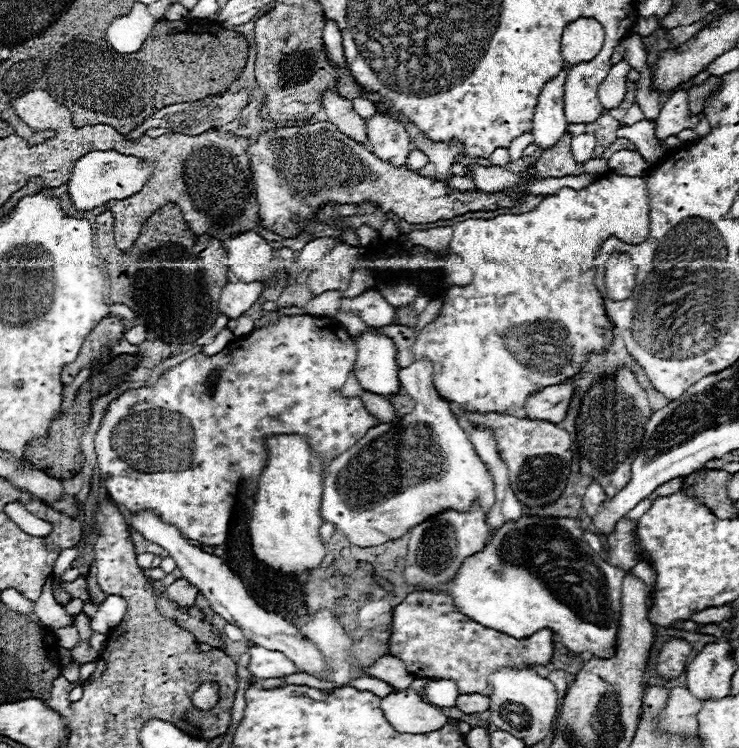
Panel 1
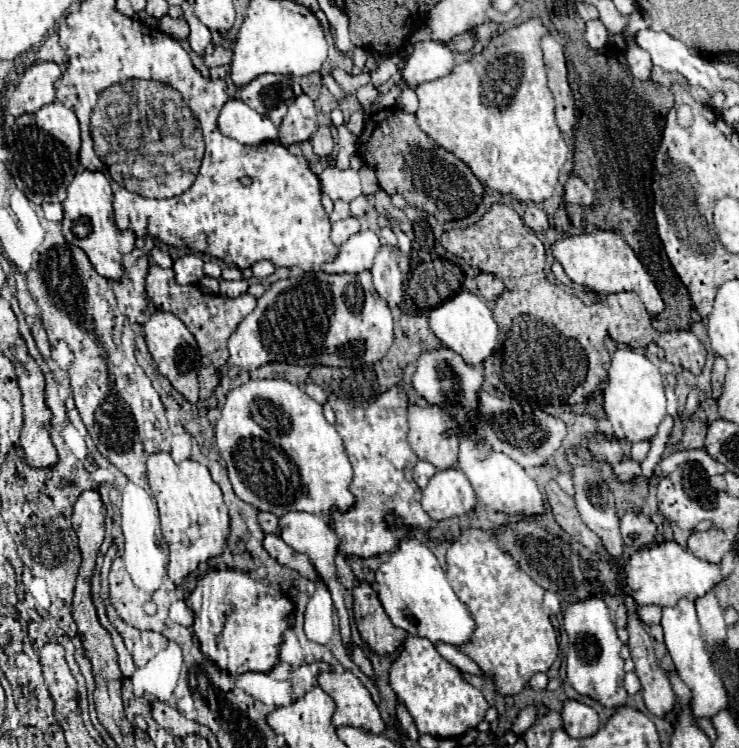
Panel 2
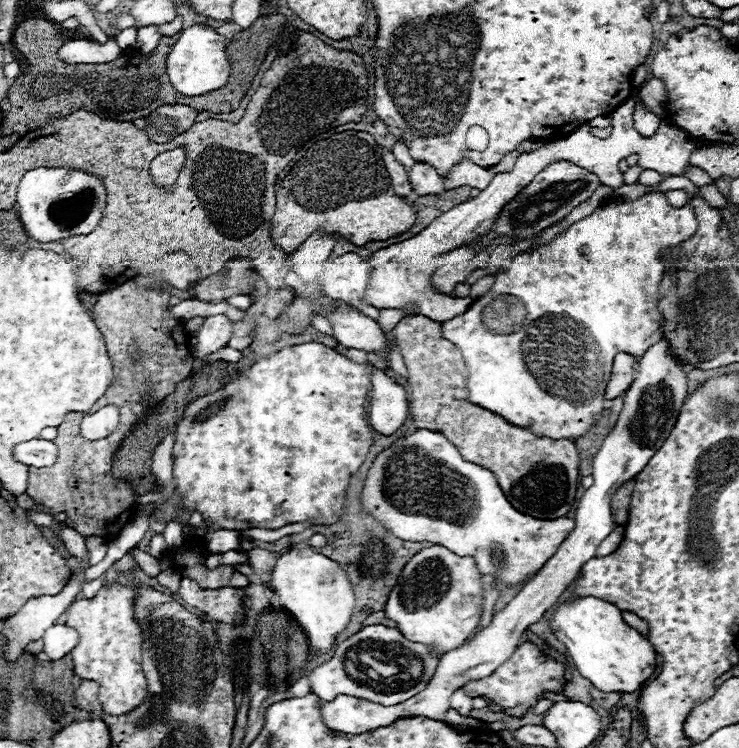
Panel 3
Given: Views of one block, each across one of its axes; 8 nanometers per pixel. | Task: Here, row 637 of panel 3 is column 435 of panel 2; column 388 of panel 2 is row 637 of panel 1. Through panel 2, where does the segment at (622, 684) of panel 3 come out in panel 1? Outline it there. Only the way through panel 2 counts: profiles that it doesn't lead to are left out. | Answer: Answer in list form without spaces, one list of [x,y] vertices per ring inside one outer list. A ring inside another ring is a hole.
[[[524,516],[518,522],[506,522],[482,552],[462,564],[456,578],[446,584],[446,592],[466,616],[508,636],[528,638],[534,632],[548,628],[572,654],[580,656],[582,652],[590,652],[596,658],[612,658],[620,628],[620,586],[626,570],[600,560],[600,554],[584,544],[582,532],[582,526],[570,518]]]

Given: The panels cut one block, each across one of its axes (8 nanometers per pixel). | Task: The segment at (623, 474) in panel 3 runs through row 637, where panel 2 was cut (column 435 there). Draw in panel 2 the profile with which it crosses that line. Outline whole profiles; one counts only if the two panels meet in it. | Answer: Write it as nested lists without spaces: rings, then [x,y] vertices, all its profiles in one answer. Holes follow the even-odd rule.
[[[458,468],[438,470],[422,490],[422,508],[436,522],[462,516],[474,508],[474,504],[474,490],[464,472]]]

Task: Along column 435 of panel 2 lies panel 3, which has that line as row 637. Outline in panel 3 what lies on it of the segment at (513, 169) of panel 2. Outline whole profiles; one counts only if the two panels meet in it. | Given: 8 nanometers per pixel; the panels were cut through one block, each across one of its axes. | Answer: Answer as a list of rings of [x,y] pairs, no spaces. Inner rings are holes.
[[[110,584],[110,586],[102,586],[98,596],[92,600],[88,600],[88,598],[74,600],[68,608],[68,620],[66,620],[68,626],[72,626],[80,632],[80,642],[70,652],[72,662],[74,662],[74,672],[80,678],[96,680],[100,684],[98,700],[100,700],[102,708],[114,716],[136,708],[142,702],[142,698],[146,696],[146,688],[148,688],[146,678],[144,678],[144,670],[142,670],[142,636],[140,636],[138,624],[134,622],[132,604],[134,604],[134,590],[130,586]]]

